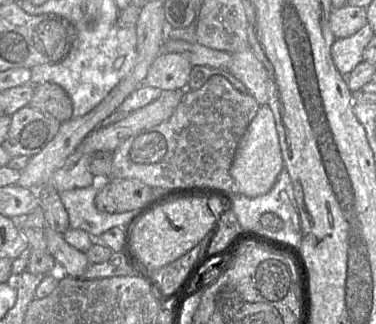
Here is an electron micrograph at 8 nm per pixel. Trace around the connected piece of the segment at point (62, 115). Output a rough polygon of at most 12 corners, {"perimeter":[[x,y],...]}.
{"perimeter":[[56,83],[34,85],[29,106],[61,123],[72,100]]}

